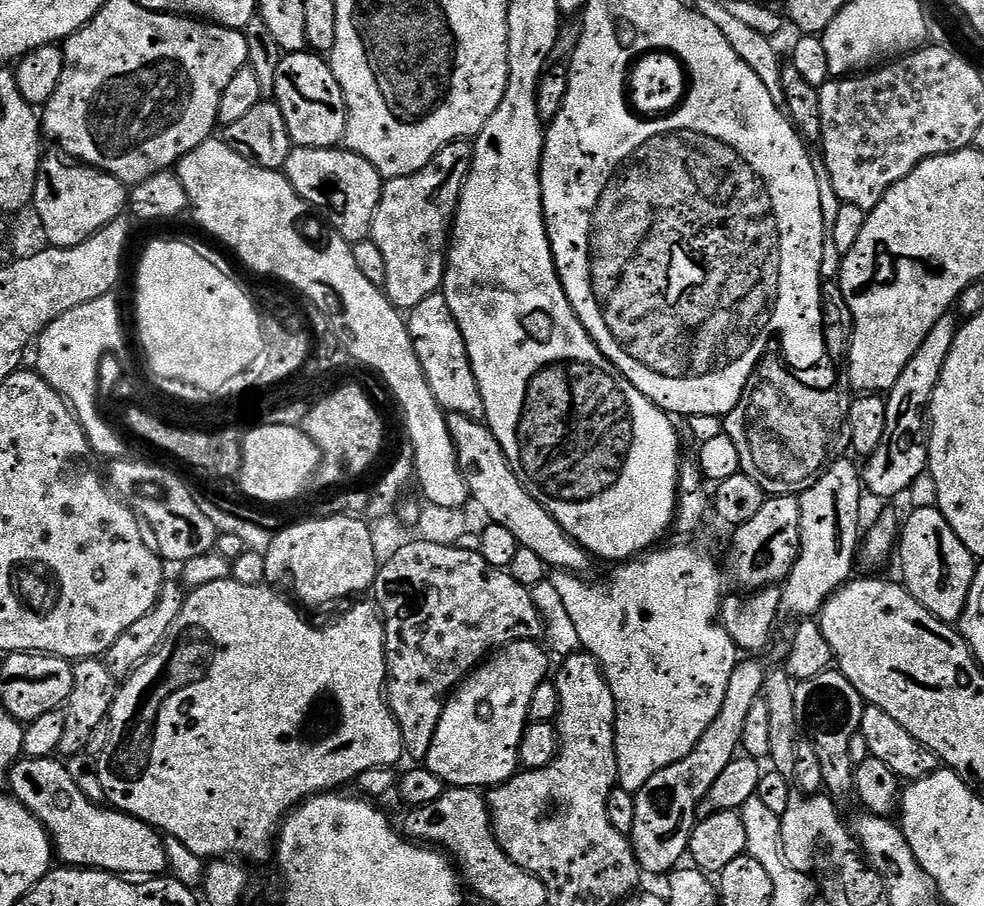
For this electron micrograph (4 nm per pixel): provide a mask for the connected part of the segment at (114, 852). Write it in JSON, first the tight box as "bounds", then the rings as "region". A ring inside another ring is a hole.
{"bounds":[8,758,168,878],"region":[[[21,758],[8,771],[11,795],[44,824],[52,837],[59,863],[74,868],[95,868],[98,872],[115,872],[125,878],[156,878],[167,873],[164,872],[168,868],[165,837],[137,816],[128,816],[111,806],[99,808],[91,804],[63,763],[67,764],[60,758]]]}

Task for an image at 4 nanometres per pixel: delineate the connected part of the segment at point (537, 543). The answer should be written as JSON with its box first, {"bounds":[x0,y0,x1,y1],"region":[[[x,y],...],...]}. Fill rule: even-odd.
{"bounds":[448,414,594,573],"region":[[[452,414],[448,416],[448,429],[456,447],[456,461],[468,487],[468,495],[489,516],[487,519],[510,530],[519,547],[534,550],[534,554],[538,554],[549,569],[587,573],[587,568],[594,564],[593,557],[571,540],[552,515],[524,489],[487,423],[470,416]]]}

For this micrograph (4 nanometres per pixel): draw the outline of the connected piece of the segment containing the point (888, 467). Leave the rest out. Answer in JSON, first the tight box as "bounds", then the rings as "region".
{"bounds":[862,314,958,500],"region":[[[949,314],[938,318],[934,322],[934,330],[926,334],[926,342],[914,350],[914,358],[906,362],[906,370],[898,374],[898,382],[894,382],[892,391],[887,393],[886,399],[888,409],[886,410],[886,432],[882,434],[882,442],[878,442],[878,448],[874,450],[872,456],[867,457],[862,464],[862,484],[865,489],[868,488],[876,496],[888,500],[891,496],[903,497],[907,493],[908,487],[925,472],[928,466],[928,437],[930,435],[930,420],[926,413],[929,411],[932,395],[938,386],[939,375],[942,374],[942,368],[946,364],[947,355],[950,354],[951,347],[954,346],[954,340],[958,329],[958,321],[955,315]]]}

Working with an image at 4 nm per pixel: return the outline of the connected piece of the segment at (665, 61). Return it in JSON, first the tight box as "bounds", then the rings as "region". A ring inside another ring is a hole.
{"bounds":[620,48,696,124],"region":[[[640,48],[628,56],[624,72],[620,72],[620,100],[624,100],[624,112],[640,124],[660,124],[660,120],[672,120],[676,112],[684,112],[684,104],[692,100],[692,88],[696,88],[696,76],[688,68],[688,60],[676,52],[676,48]]]}

